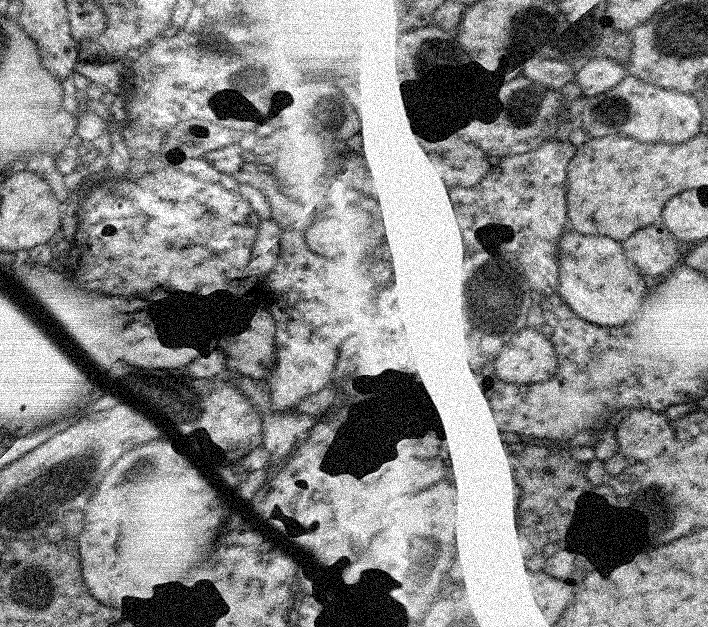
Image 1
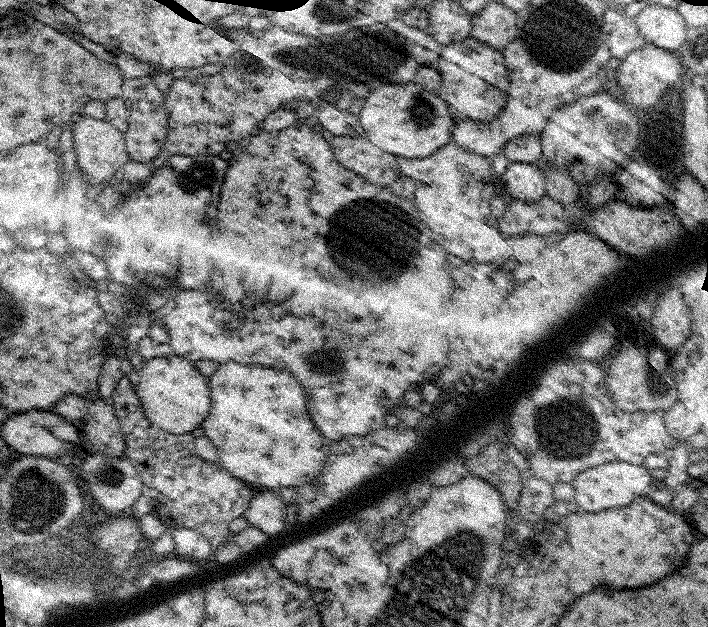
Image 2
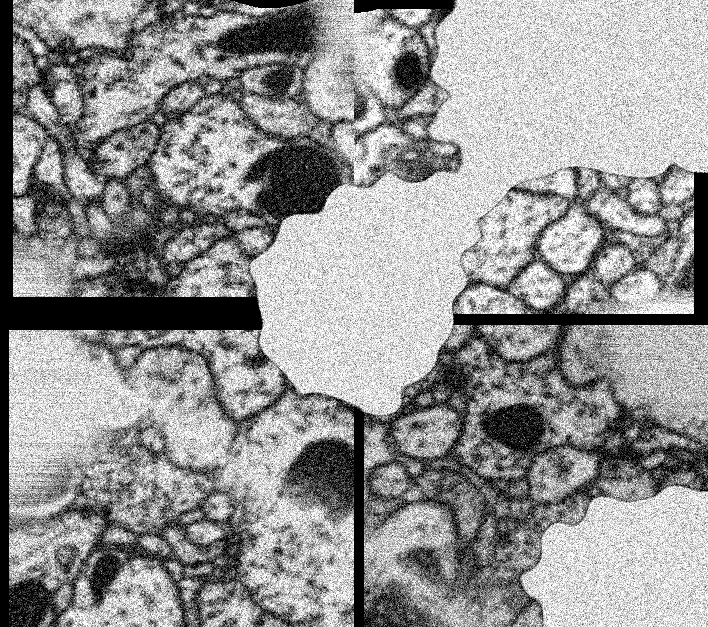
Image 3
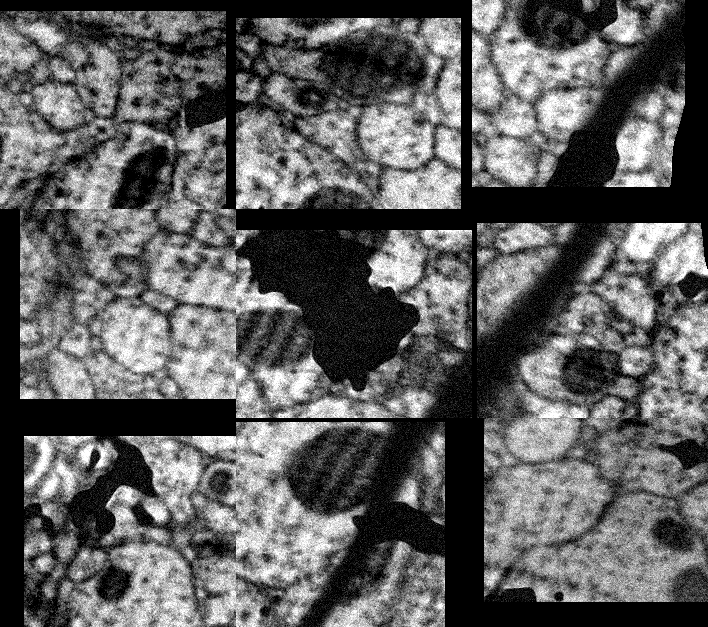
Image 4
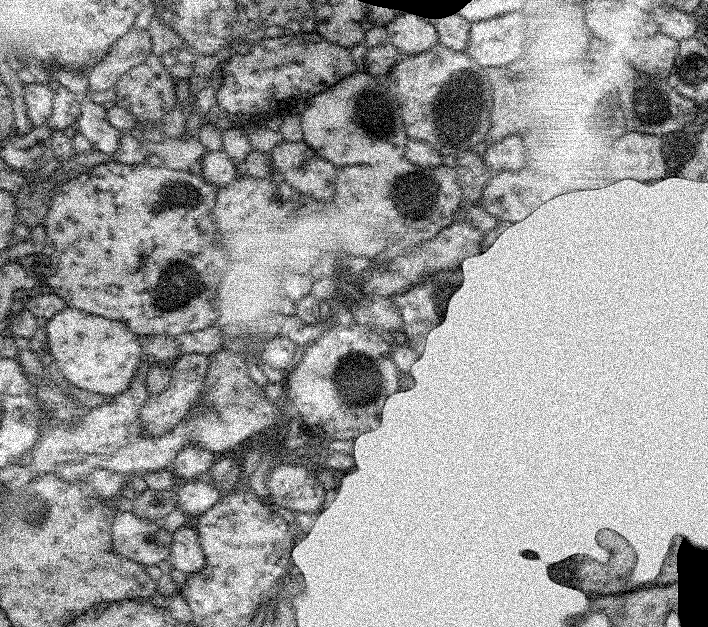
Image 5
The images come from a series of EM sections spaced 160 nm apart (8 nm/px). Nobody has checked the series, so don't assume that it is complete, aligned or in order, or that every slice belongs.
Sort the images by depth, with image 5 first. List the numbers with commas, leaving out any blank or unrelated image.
5, 1, 3, 2, 4

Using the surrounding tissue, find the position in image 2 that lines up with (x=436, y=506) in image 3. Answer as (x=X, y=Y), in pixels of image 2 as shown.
(x=474, y=496)

